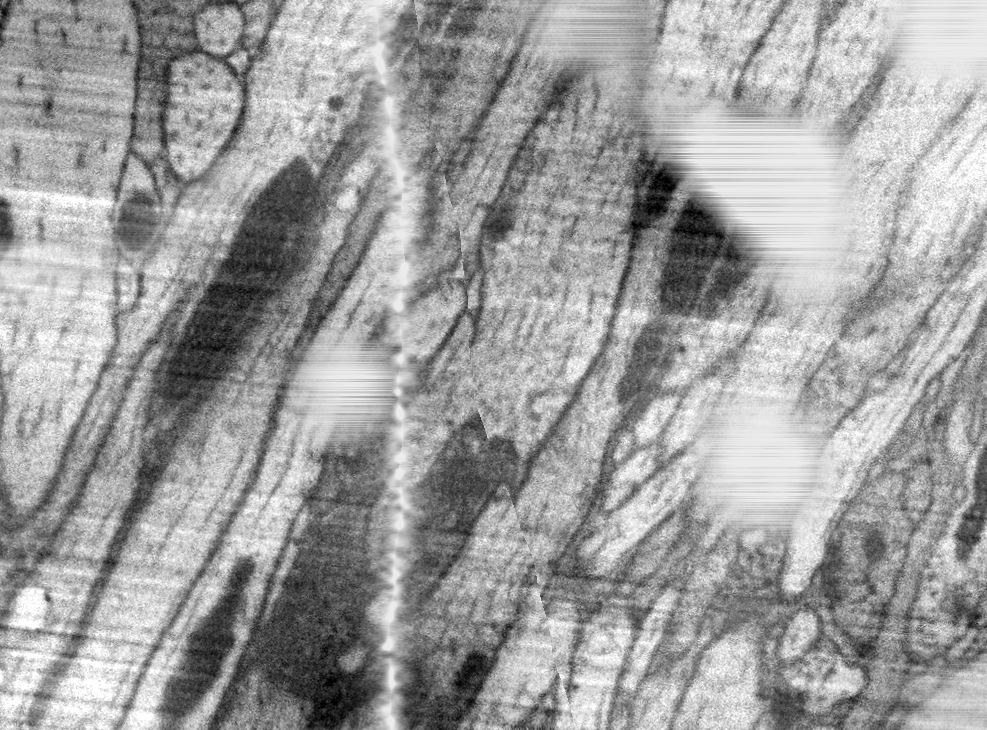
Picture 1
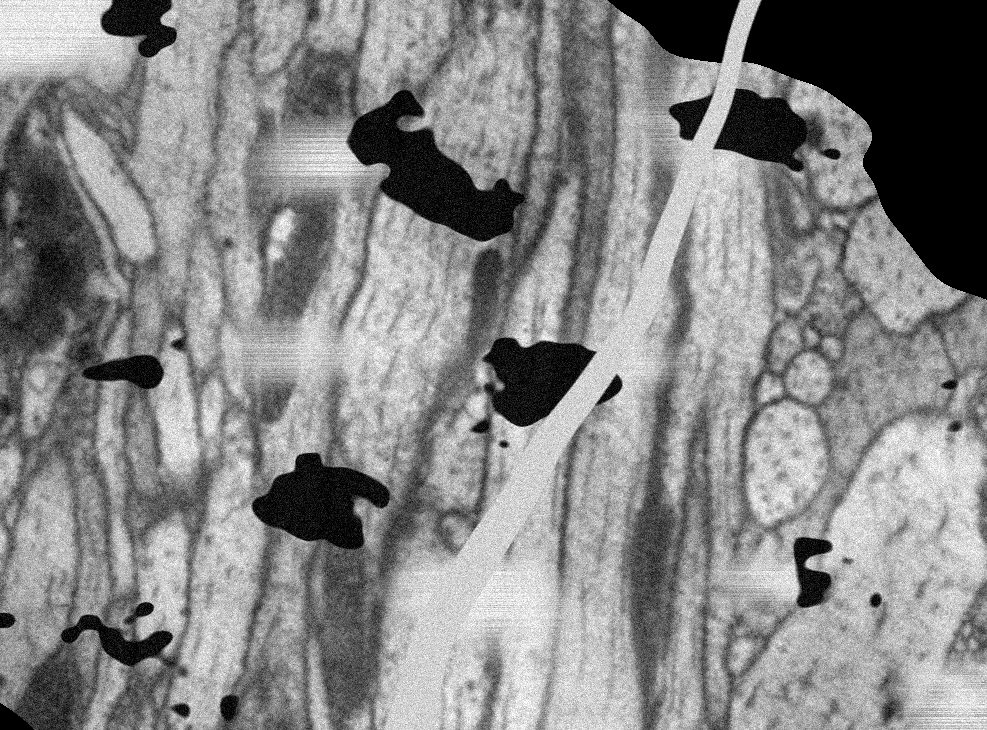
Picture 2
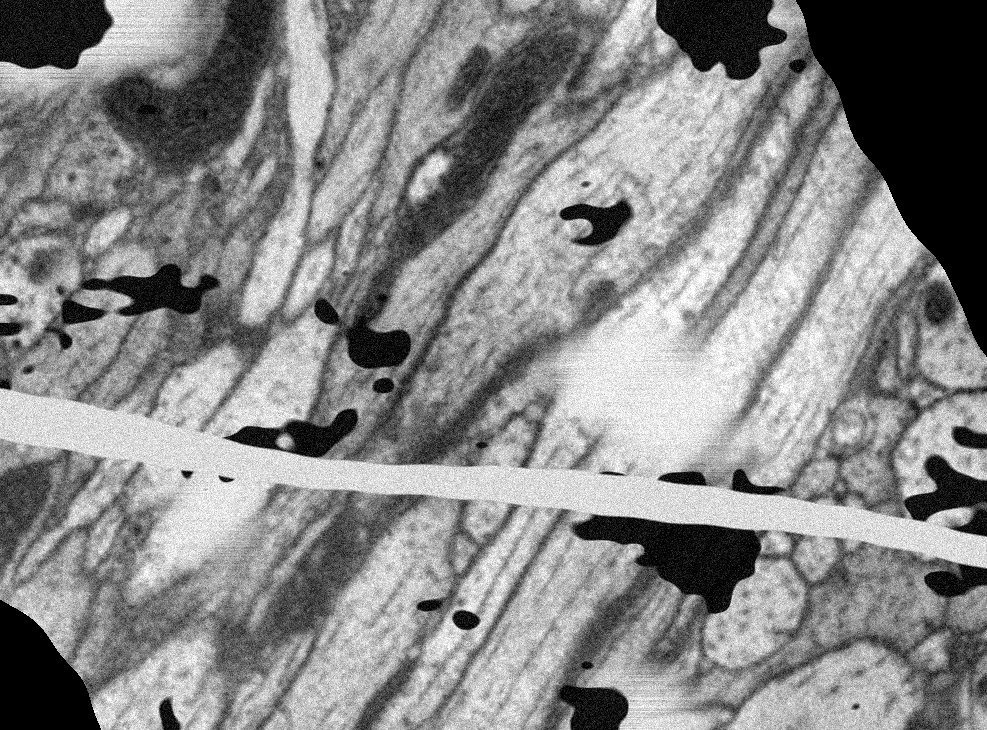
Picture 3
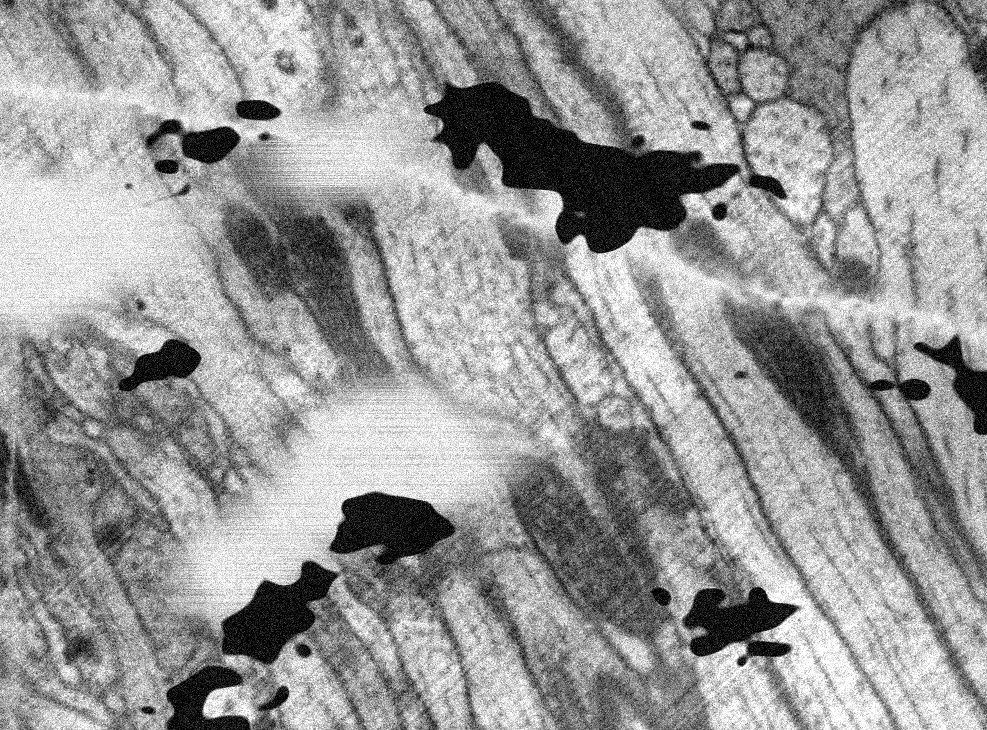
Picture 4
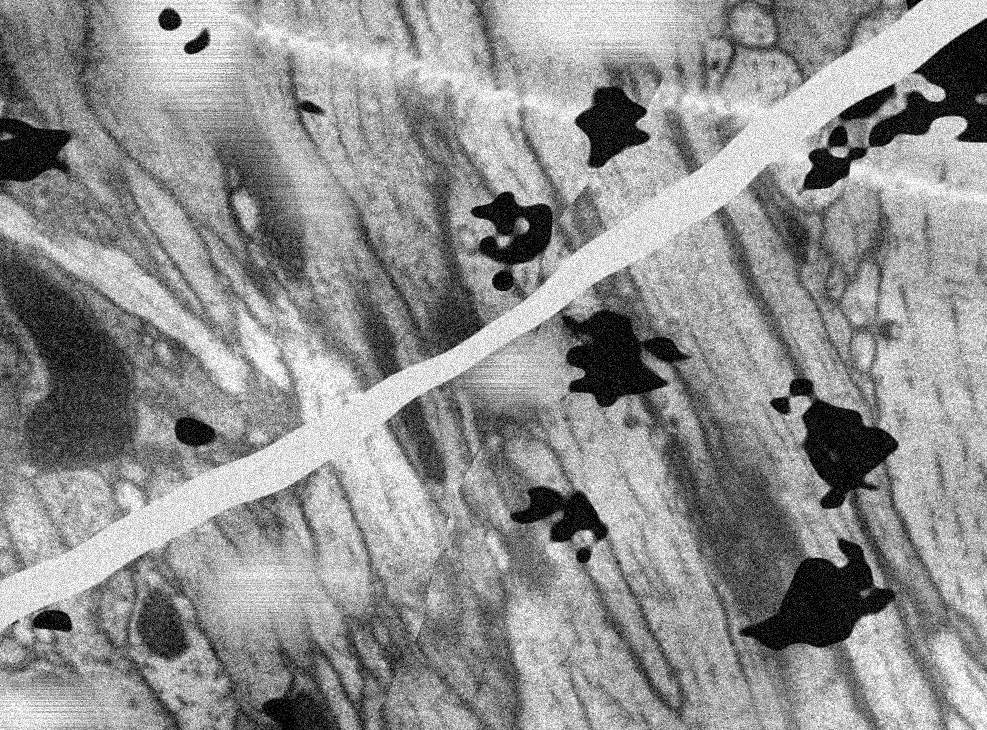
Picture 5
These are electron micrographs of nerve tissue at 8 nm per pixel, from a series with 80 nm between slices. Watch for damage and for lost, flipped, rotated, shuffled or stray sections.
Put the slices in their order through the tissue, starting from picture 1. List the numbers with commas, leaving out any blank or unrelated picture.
1, 4, 2, 3, 5

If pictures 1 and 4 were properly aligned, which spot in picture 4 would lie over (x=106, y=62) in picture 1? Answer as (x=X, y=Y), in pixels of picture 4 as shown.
(x=875, y=99)

